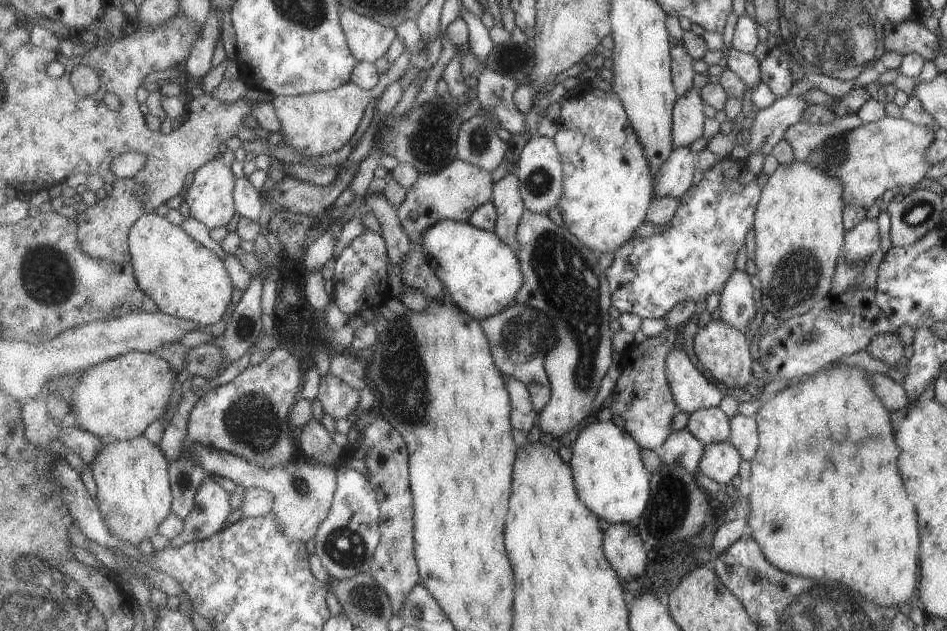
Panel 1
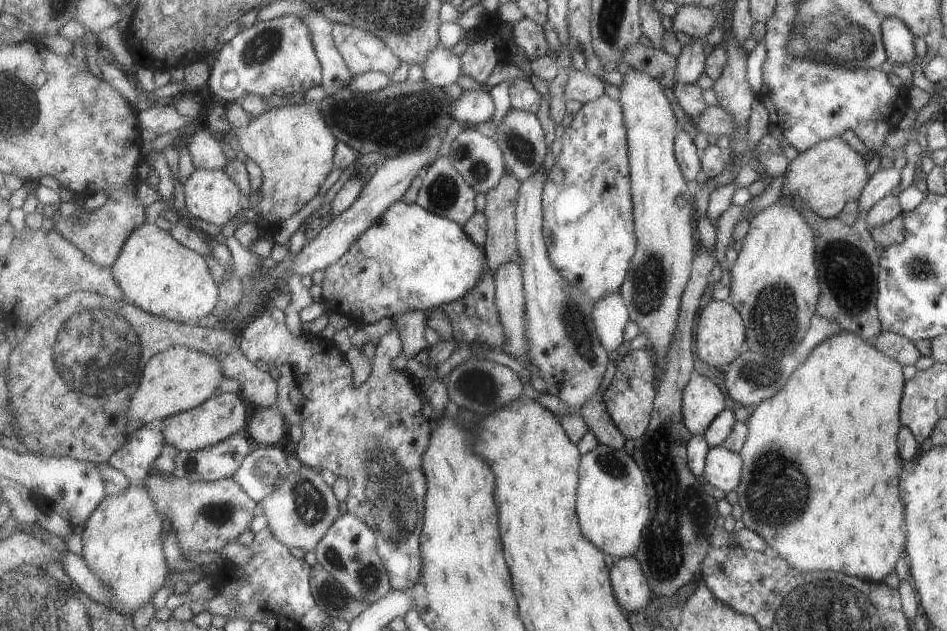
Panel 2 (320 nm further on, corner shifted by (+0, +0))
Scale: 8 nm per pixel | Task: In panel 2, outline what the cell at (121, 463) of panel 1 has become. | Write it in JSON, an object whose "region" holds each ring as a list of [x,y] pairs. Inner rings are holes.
{"region":[[[132,481],[125,492],[110,493],[86,522],[82,556],[97,578],[114,592],[118,613],[132,615],[163,588],[171,570],[161,532],[163,519],[141,481]]]}

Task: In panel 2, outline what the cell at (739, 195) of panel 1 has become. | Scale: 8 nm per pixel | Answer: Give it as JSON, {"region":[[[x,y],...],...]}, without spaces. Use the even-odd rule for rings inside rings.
{"region":[[[621,293],[605,297],[593,311],[598,333],[607,350],[617,350],[624,340],[624,328],[629,324],[629,312],[623,305]]]}

